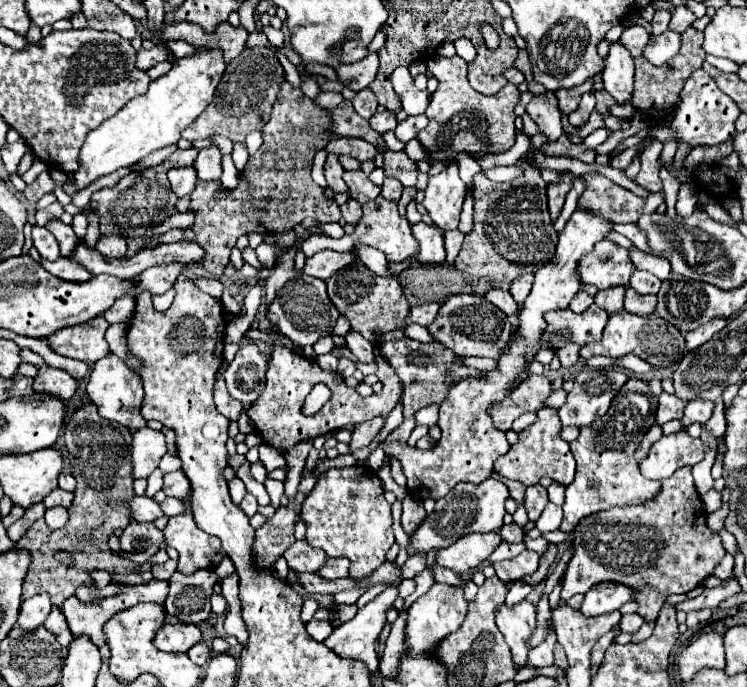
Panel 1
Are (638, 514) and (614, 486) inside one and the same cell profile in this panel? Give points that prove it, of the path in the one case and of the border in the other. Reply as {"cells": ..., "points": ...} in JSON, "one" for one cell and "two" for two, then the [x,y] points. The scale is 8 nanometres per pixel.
{"cells":"two","points":[[576,526],[580,519],[587,518],[588,515],[599,514],[600,511],[611,510],[612,507],[641,505],[653,501],[660,494],[661,482]]}

